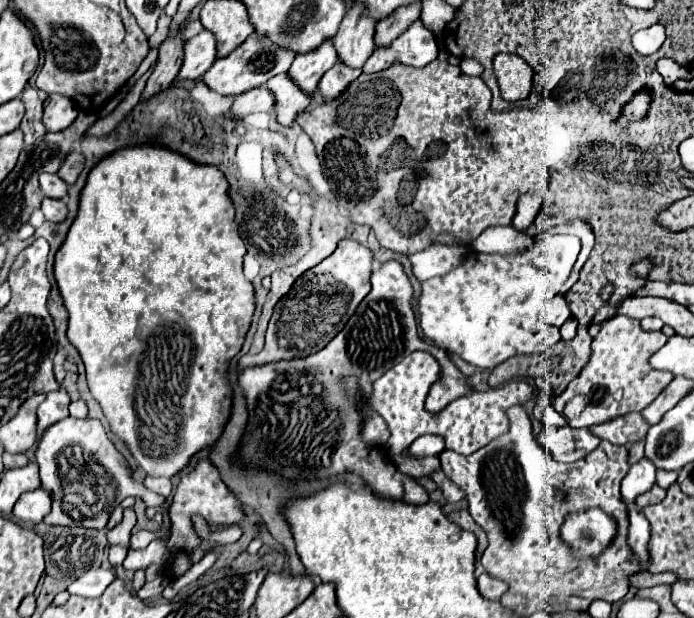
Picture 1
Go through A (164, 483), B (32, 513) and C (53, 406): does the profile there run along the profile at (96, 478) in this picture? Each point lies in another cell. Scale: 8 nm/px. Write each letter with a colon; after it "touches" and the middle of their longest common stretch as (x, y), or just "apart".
A: touches (153, 490)
B: touches (50, 501)
C: touches (43, 434)

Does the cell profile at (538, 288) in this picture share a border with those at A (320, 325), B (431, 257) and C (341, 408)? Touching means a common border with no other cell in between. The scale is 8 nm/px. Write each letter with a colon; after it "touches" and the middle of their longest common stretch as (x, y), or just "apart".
A: apart
B: touches (449, 270)
C: touches (418, 327)

